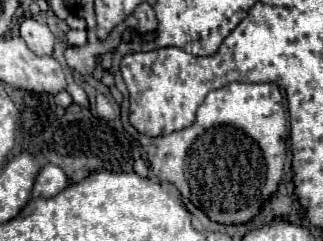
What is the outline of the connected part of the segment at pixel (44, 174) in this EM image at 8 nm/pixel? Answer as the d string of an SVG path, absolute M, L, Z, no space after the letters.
M48 163L36 175L32 197L34 199L38 199L38 197L52 197L58 191L62 191L66 185L68 185L68 179L66 179L64 171L60 167Z

